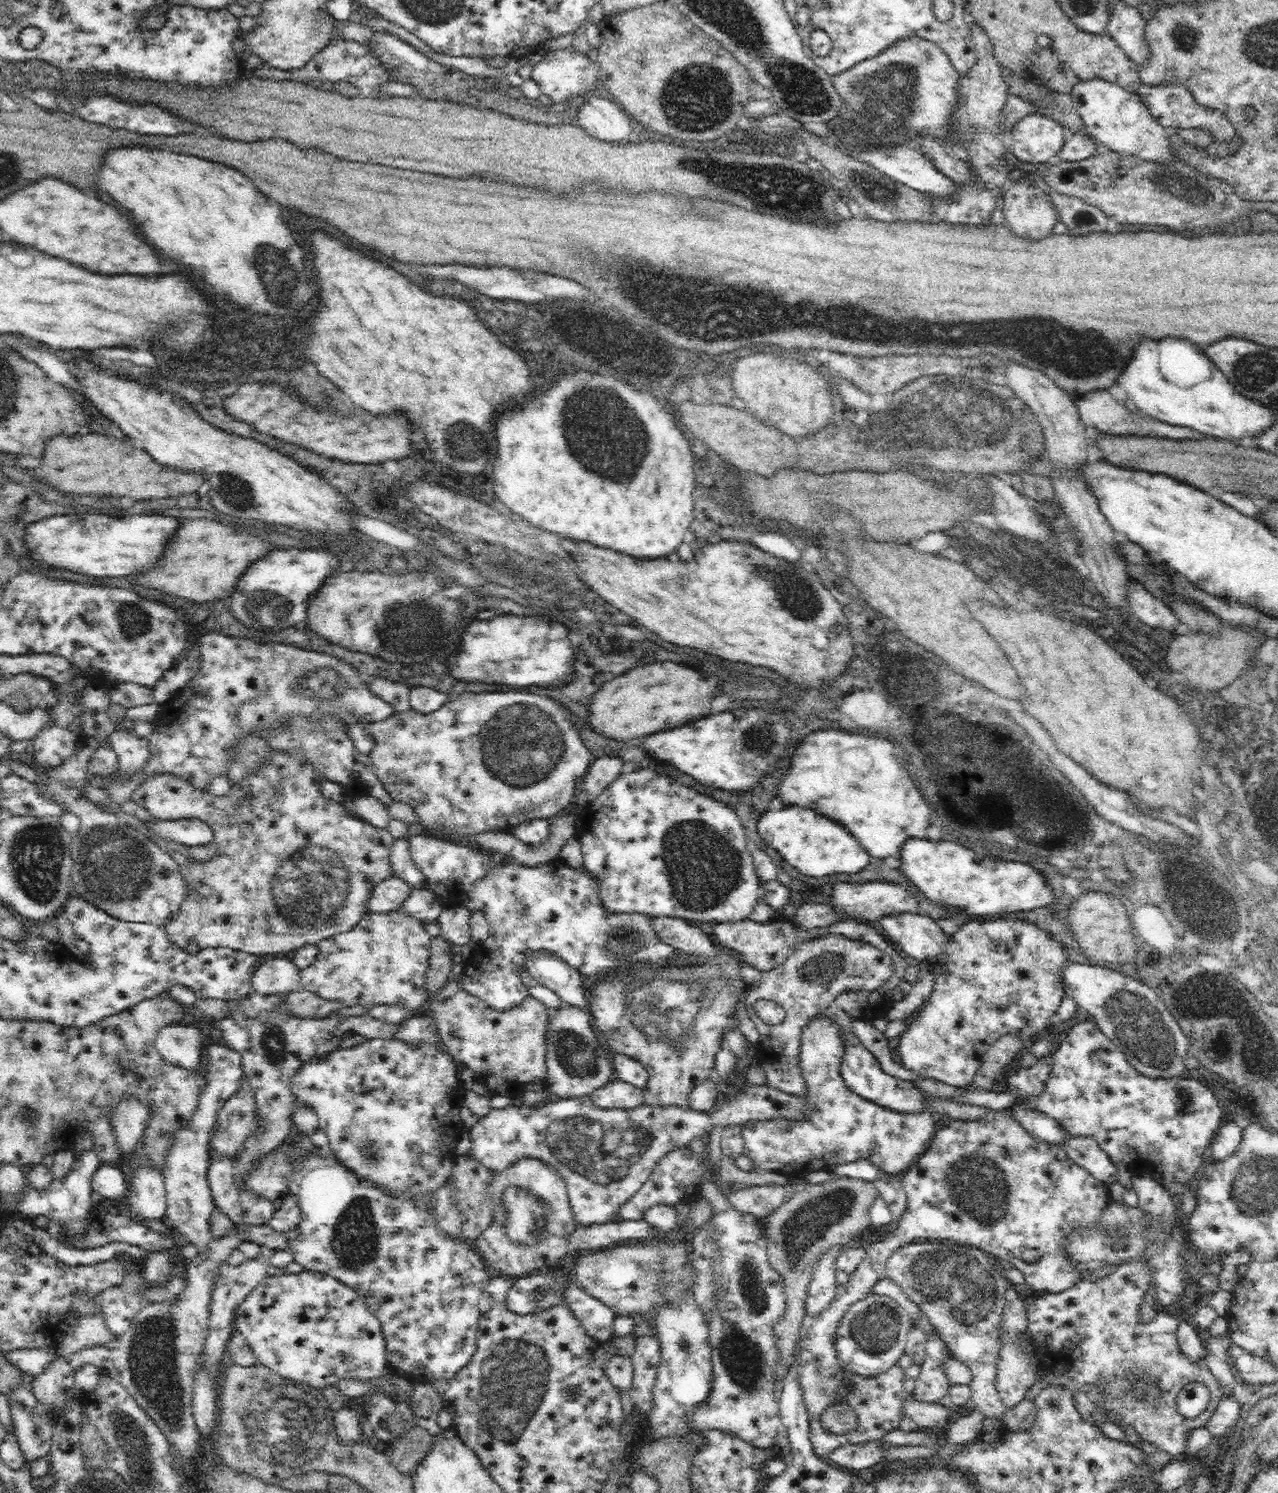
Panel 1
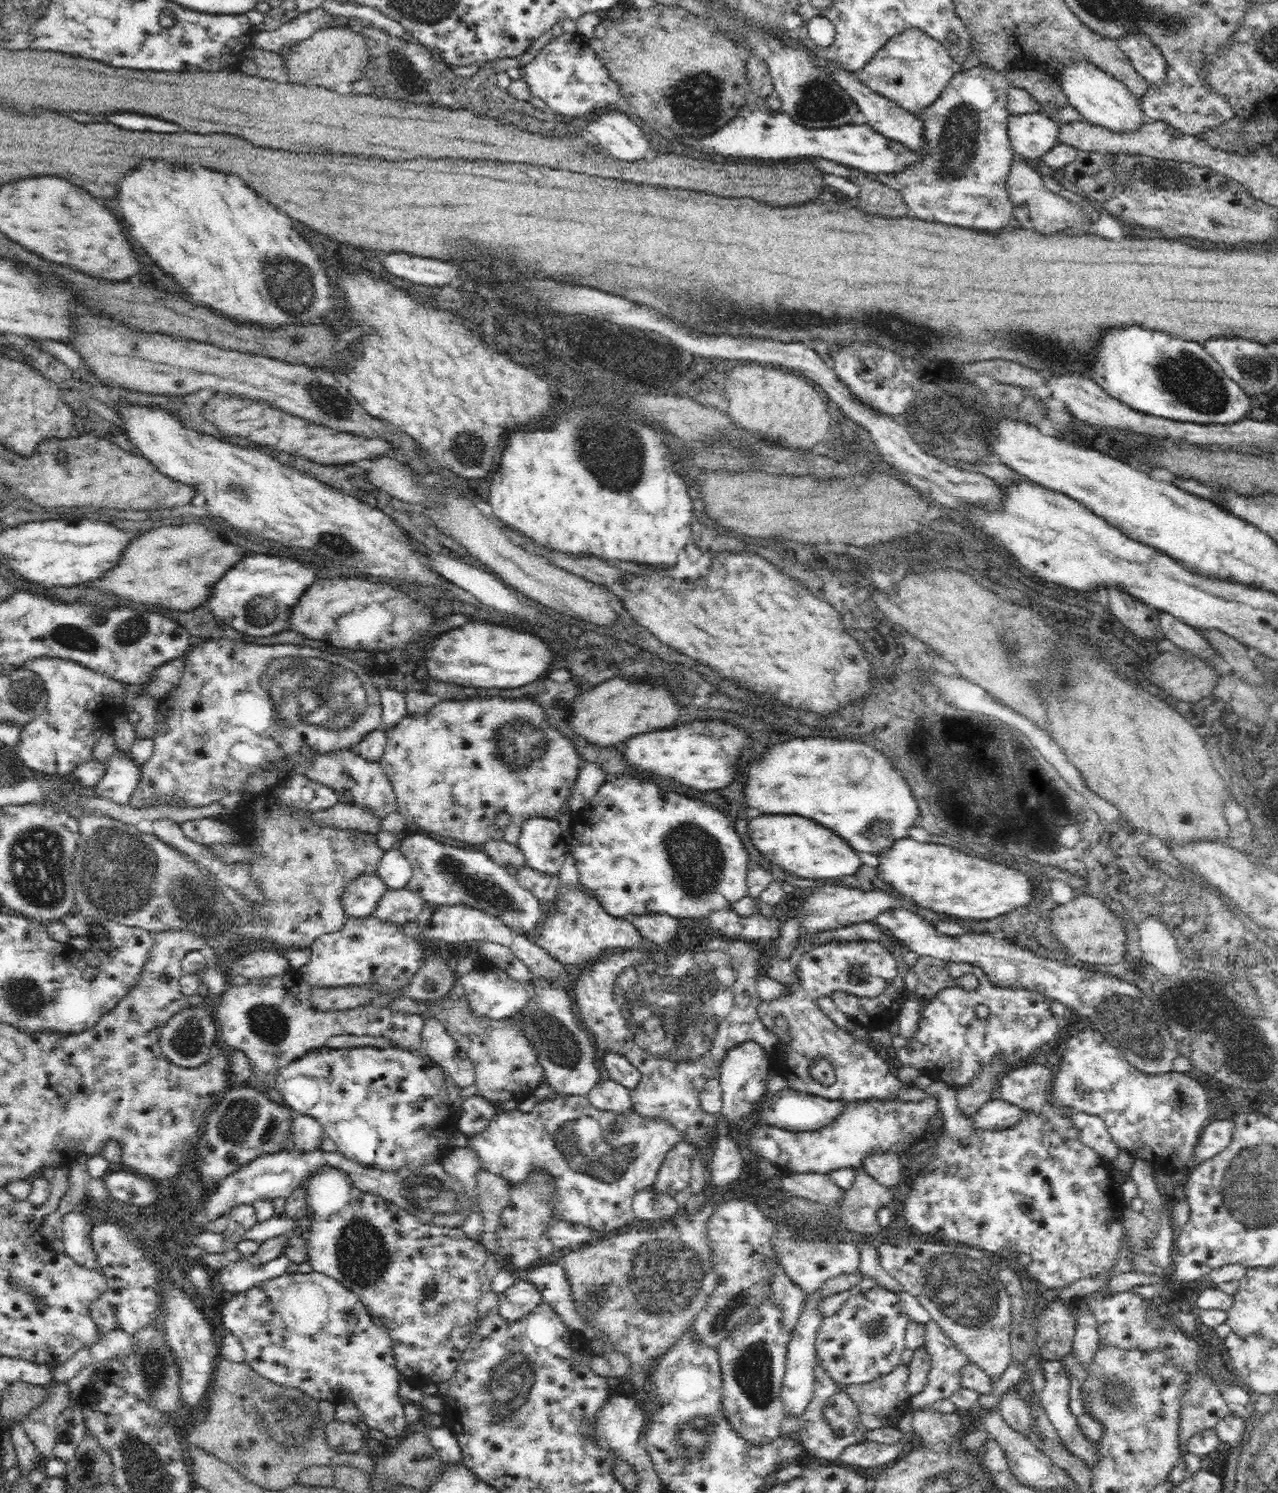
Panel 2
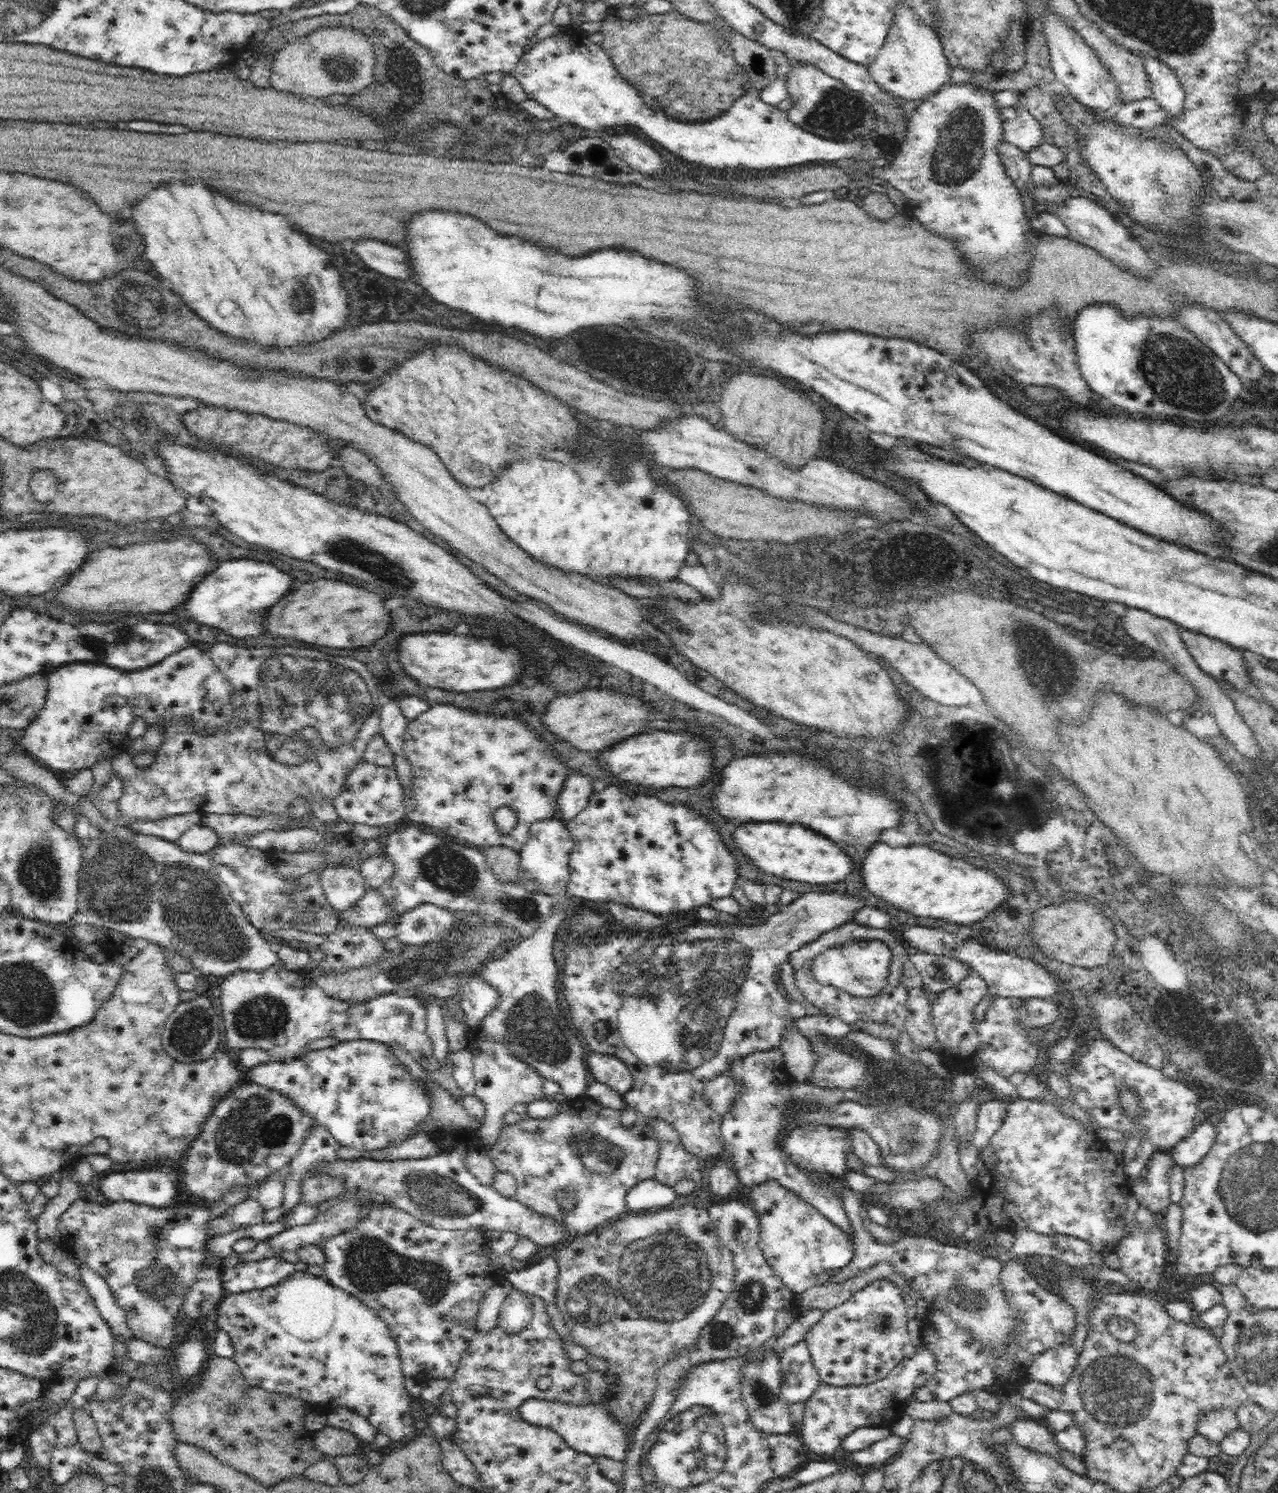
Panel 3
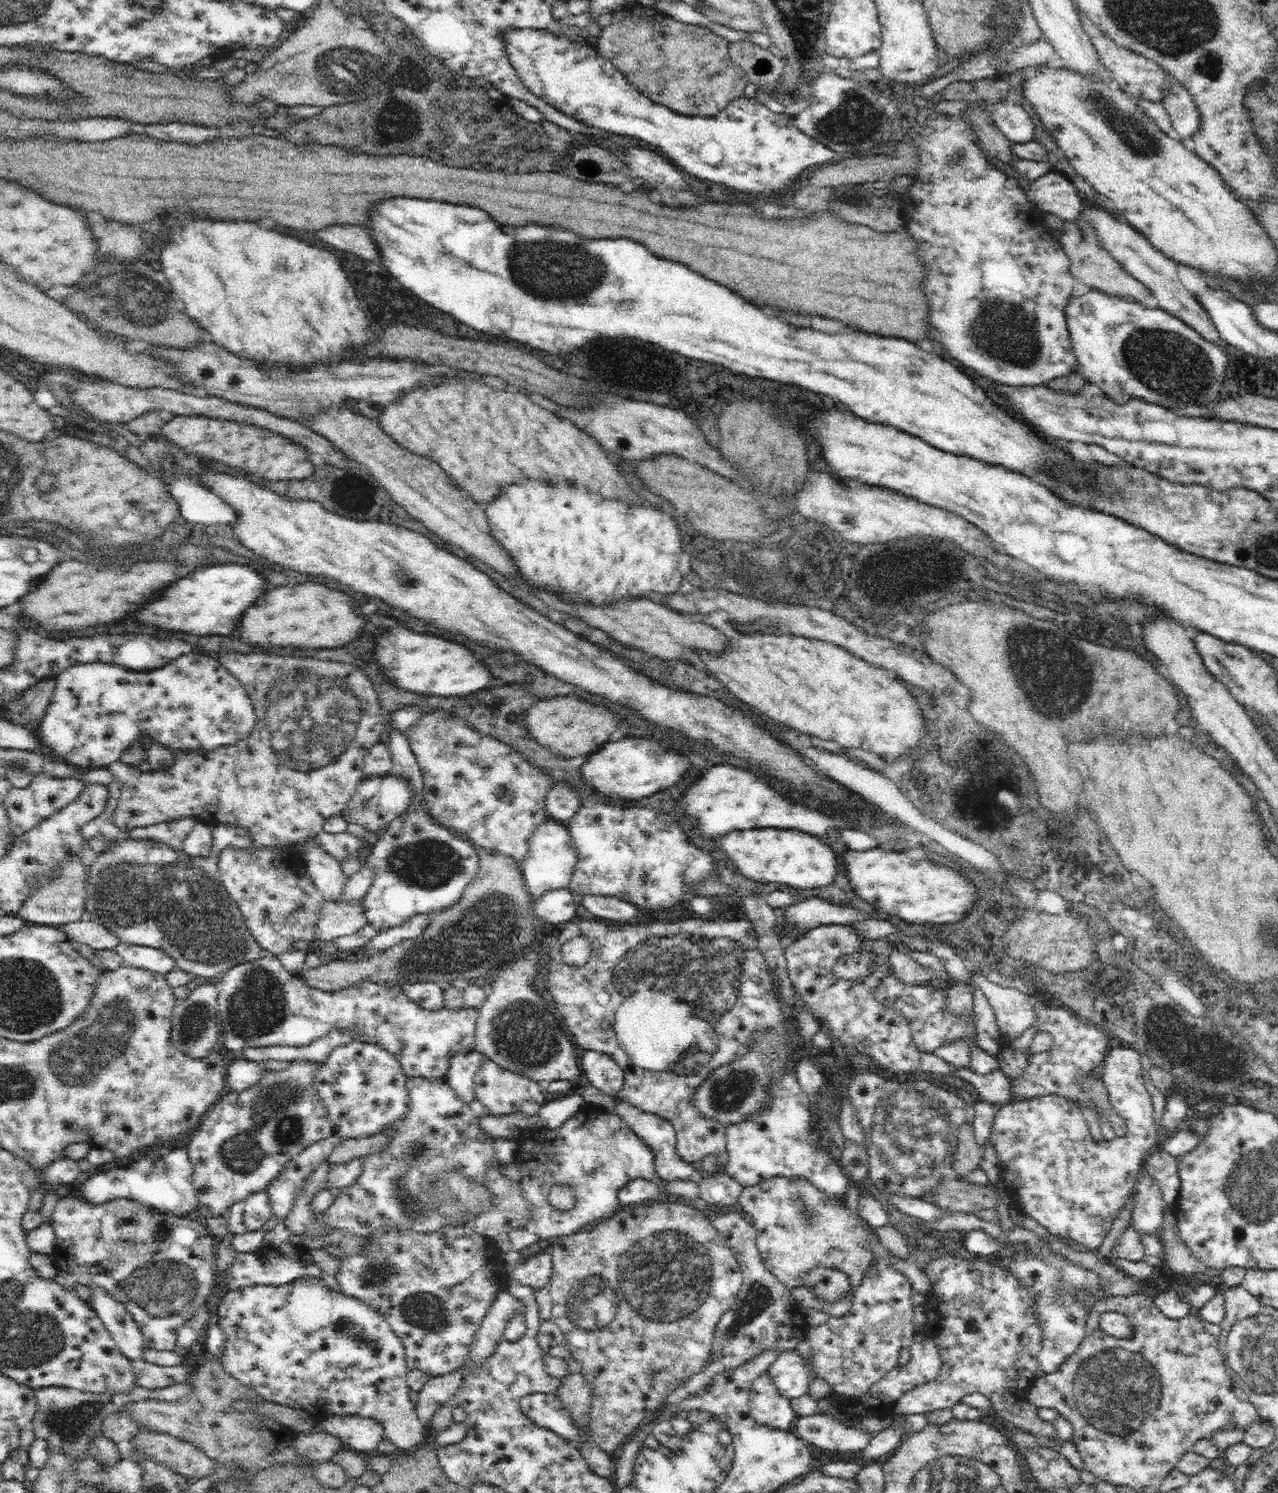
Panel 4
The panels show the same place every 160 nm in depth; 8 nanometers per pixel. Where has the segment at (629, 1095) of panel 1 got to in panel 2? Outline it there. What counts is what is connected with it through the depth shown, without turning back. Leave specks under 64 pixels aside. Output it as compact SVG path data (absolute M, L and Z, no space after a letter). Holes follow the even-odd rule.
M608 1079L599 1081L588 1097L597 1109L610 1111L612 1115L629 1115L633 1112L630 1092L628 1088Z

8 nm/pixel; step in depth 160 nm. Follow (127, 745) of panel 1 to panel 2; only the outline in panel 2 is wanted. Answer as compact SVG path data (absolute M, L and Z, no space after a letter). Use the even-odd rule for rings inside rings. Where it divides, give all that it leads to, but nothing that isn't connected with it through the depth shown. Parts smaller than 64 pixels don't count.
M115 752L90 793L96 798L110 800L117 806L128 806L136 788L139 767L128 755Z

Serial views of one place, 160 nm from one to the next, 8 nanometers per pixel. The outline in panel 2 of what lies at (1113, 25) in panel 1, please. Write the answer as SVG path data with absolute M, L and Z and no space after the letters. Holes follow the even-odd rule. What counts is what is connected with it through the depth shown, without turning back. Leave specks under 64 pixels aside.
M1136 35L1118 41L1123 51L1130 57L1134 68L1149 85L1152 84L1152 86L1160 88L1167 83L1168 64L1166 64L1162 53L1150 44L1146 37Z

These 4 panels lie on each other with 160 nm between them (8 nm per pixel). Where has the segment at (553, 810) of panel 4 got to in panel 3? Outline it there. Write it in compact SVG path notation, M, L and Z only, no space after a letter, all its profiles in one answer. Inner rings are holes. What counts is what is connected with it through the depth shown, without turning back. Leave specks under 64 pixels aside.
M569 773L562 782L562 788L556 797L557 817L563 822L576 818L593 795L592 784L591 779L586 775Z

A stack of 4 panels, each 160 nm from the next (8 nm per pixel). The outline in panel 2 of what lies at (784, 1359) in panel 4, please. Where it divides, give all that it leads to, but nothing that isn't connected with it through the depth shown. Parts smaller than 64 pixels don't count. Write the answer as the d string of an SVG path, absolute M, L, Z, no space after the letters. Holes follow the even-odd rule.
M814 1294L809 1297L806 1308L800 1318L800 1322L793 1330L790 1340L787 1356L785 1359L785 1377L783 1378L783 1387L781 1399L788 1415L800 1417L804 1408L812 1400L815 1391L816 1367L818 1366L815 1352L816 1330L821 1324L821 1317L817 1312L817 1303L821 1300L820 1297L815 1297Z

